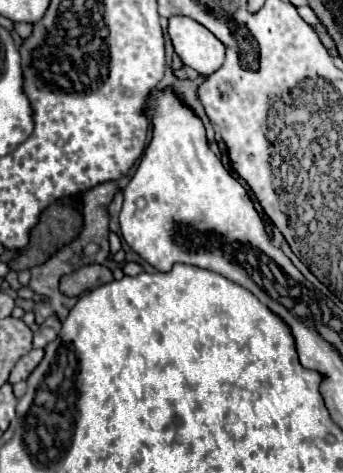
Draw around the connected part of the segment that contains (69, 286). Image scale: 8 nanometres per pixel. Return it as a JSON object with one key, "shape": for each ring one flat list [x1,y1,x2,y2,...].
{"shape":[[86,265,86,267,72,271,70,275,64,275,60,279,60,291,68,297,78,297,80,293,96,289,96,287,110,283,110,281,114,281,114,277,112,277,112,271,108,267]]}

